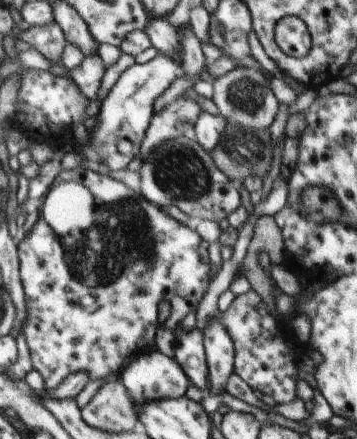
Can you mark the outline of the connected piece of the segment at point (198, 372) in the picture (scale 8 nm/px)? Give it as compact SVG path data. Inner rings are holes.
M179 325L173 330L177 336L175 345L175 360L184 370L191 384L198 386L205 395L208 390L208 366L204 349L204 336L195 328L191 332L184 331Z

